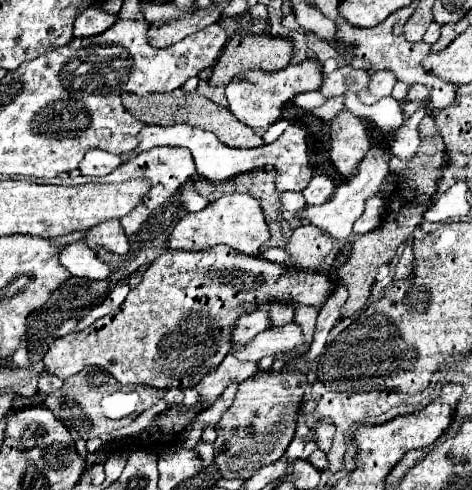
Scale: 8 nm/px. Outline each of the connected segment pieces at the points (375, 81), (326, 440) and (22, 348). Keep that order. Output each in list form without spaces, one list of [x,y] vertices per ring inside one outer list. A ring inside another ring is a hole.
[[[375,72],[371,74],[369,78],[369,86],[361,92],[357,92],[357,98],[363,102],[363,104],[375,104],[377,100],[381,100],[383,96],[391,96],[391,90],[395,86],[397,78],[393,72]]]
[[[319,424],[319,426],[311,428],[311,438],[319,444],[319,448],[321,448],[323,452],[329,452],[333,434],[335,434],[335,426],[333,426],[333,424]]]
[[[23,336],[23,340],[21,340],[21,344],[17,346],[17,350],[13,352],[13,366],[27,366],[29,364],[29,360],[27,360],[27,340],[25,340],[25,336]]]

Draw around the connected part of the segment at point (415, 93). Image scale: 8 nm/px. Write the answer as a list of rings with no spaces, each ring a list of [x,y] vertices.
[[[413,84],[403,100],[405,116],[411,116],[419,108],[419,104],[427,104],[427,102],[429,102],[429,88],[421,84]]]

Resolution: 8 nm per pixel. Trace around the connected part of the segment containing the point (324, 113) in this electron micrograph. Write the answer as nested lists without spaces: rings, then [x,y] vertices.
[[[337,96],[337,98],[329,98],[319,108],[313,108],[311,114],[317,116],[317,118],[321,118],[321,120],[331,120],[341,108],[343,108],[343,96]]]

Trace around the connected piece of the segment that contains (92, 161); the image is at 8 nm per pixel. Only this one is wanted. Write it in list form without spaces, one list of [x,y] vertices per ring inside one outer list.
[[[91,148],[85,152],[85,156],[79,164],[79,170],[81,170],[81,174],[89,174],[89,176],[103,176],[103,174],[113,172],[121,162],[123,160],[115,154],[109,154],[99,148]]]

